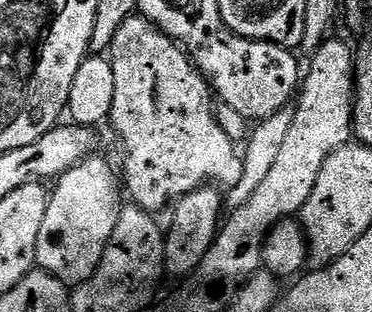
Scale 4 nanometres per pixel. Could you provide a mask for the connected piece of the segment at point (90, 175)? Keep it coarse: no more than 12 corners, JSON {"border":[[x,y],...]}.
{"border":[[99,154],[55,181],[37,267],[76,288],[120,217]]}

